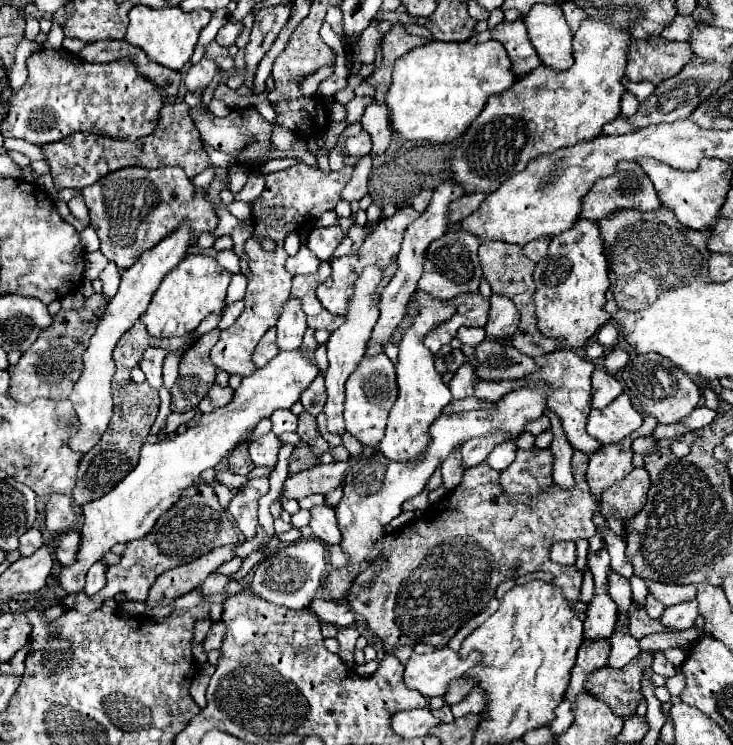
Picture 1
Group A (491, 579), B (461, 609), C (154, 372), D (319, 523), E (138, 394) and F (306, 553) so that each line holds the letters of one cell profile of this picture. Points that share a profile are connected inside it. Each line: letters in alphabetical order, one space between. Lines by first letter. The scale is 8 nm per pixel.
A B
C
D
E
F

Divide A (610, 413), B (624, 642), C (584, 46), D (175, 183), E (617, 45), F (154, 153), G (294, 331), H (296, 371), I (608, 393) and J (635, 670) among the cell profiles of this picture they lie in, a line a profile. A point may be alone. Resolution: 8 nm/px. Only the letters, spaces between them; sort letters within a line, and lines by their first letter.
A
B
C E
D
F
G
H
I
J

